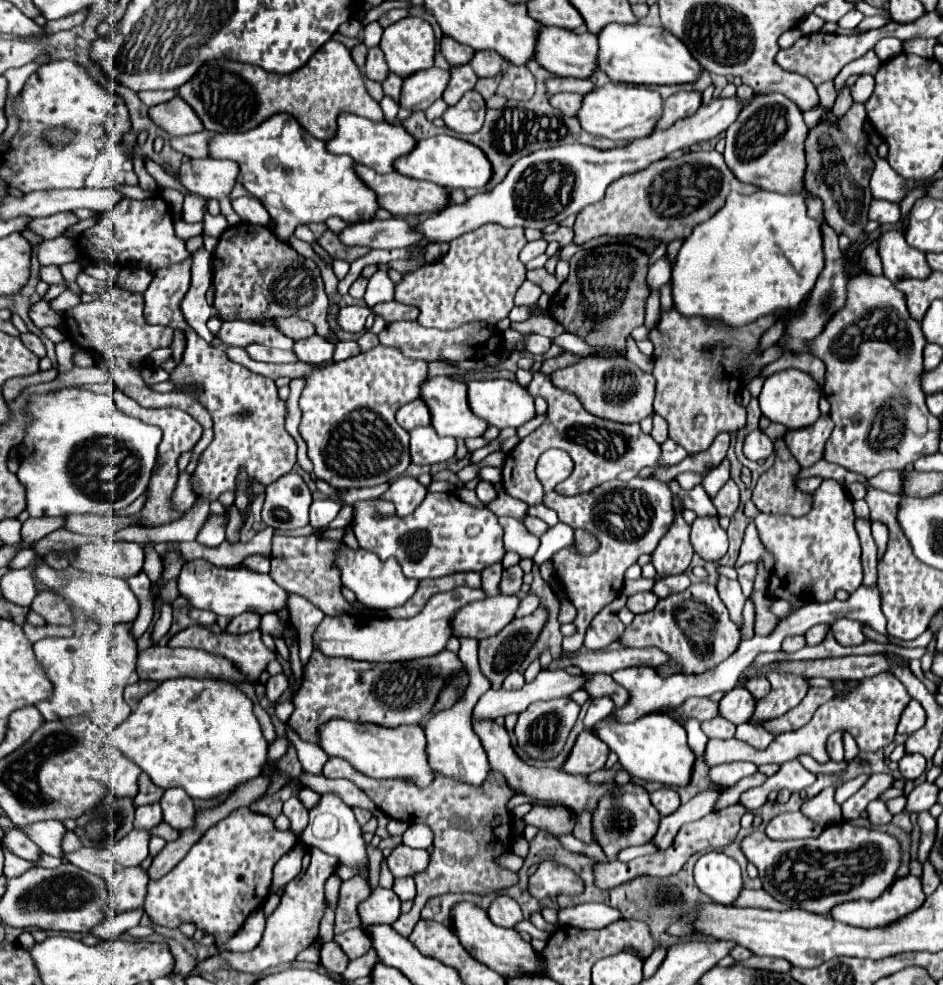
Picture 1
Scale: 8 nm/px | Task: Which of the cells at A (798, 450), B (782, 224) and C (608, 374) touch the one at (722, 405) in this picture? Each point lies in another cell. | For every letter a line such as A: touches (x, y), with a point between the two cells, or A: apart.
A: apart
B: touches (721, 320)
C: touches (654, 393)

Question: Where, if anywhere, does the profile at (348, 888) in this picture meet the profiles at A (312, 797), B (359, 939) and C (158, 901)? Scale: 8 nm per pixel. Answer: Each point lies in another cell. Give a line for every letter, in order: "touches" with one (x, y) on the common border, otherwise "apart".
A: apart
B: touches (347, 930)
C: apart

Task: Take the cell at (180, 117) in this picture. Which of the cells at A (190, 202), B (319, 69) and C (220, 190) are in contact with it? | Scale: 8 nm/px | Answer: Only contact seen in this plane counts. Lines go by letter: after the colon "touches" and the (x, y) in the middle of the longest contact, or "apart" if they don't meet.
A: apart
B: touches (193, 109)
C: apart

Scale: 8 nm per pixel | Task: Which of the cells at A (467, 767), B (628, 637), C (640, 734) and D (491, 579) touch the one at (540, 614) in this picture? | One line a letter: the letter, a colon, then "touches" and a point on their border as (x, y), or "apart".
A: touches (479, 666)
B: apart
C: apart
D: apart

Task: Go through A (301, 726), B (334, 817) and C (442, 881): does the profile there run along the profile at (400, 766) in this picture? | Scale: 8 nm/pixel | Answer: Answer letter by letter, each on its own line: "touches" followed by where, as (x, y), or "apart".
A: touches (362, 722)
B: apart
C: touches (382, 778)

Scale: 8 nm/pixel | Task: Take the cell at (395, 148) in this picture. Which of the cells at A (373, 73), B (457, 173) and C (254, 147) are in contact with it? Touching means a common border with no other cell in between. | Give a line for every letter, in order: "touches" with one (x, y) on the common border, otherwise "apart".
A: apart
B: touches (404, 156)
C: touches (340, 154)

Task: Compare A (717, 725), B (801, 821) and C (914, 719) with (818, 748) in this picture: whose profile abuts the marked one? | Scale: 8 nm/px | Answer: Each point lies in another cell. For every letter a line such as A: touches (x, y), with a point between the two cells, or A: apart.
A: touches (721, 738)
B: apart
C: touches (901, 714)

